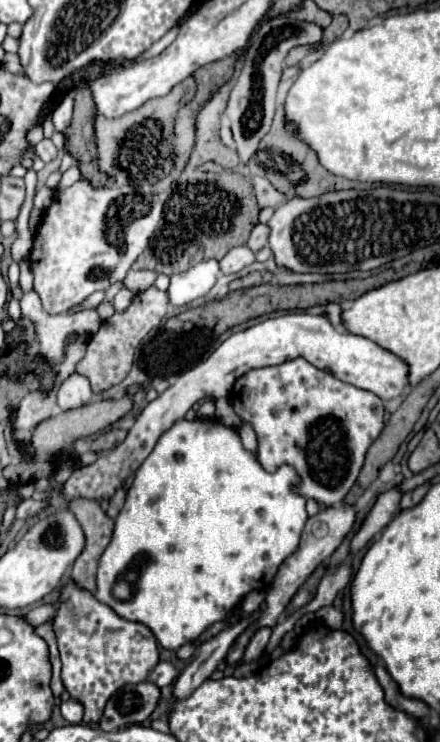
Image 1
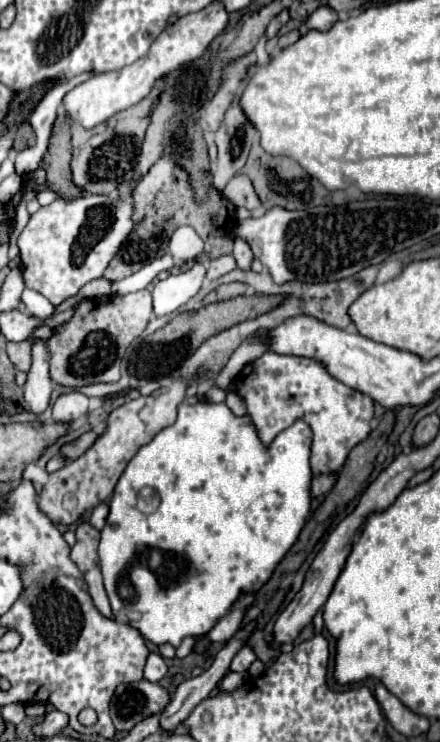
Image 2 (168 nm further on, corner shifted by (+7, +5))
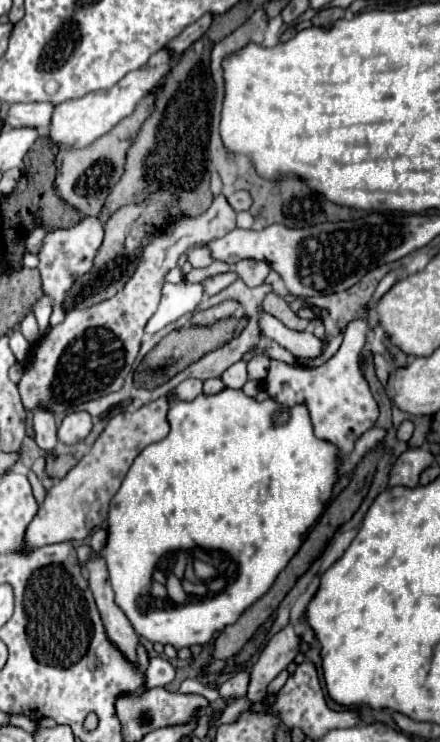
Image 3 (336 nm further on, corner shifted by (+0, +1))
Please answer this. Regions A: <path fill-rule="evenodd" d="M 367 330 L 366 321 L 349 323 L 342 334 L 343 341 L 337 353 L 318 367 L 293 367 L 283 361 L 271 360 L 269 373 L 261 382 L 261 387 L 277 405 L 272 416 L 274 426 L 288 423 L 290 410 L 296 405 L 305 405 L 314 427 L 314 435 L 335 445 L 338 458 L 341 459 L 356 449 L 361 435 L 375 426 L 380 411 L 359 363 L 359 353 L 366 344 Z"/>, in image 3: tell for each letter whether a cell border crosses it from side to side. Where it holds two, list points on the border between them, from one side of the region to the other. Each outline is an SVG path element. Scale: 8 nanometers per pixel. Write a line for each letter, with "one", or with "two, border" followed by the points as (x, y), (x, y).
A: one

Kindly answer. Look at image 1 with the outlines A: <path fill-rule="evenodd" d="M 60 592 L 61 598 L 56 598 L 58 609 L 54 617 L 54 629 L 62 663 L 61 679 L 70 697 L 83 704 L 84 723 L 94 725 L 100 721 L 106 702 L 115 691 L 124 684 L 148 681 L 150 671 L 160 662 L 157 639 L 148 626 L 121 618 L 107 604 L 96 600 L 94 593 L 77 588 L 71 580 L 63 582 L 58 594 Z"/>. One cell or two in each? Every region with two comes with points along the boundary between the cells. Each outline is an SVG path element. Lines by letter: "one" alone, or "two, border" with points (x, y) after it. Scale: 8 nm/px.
A: one

